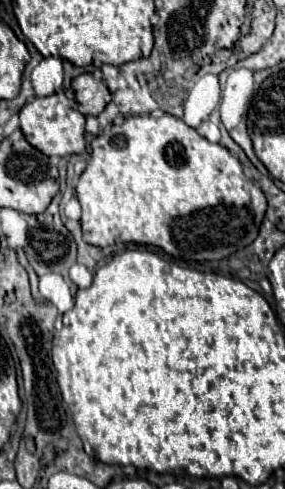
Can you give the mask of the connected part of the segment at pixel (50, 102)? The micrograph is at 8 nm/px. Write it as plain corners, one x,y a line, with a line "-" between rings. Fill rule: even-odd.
63,92
29,100
21,108
19,118
27,142
45,156
71,156
85,152
85,116
77,108
73,108
73,102

